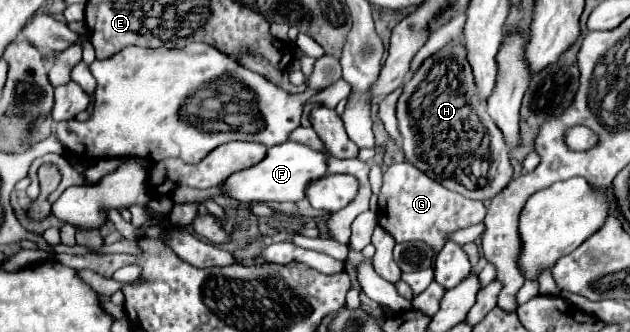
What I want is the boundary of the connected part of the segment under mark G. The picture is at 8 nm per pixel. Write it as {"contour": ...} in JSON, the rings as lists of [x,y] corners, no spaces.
{"contour":[[[410,162],[392,164],[384,172],[384,184],[378,194],[378,224],[396,240],[396,244],[410,240],[424,240],[434,250],[440,250],[446,236],[458,228],[474,226],[486,216],[484,202],[470,200],[458,192],[442,188],[436,180],[430,180],[422,170]]]}

